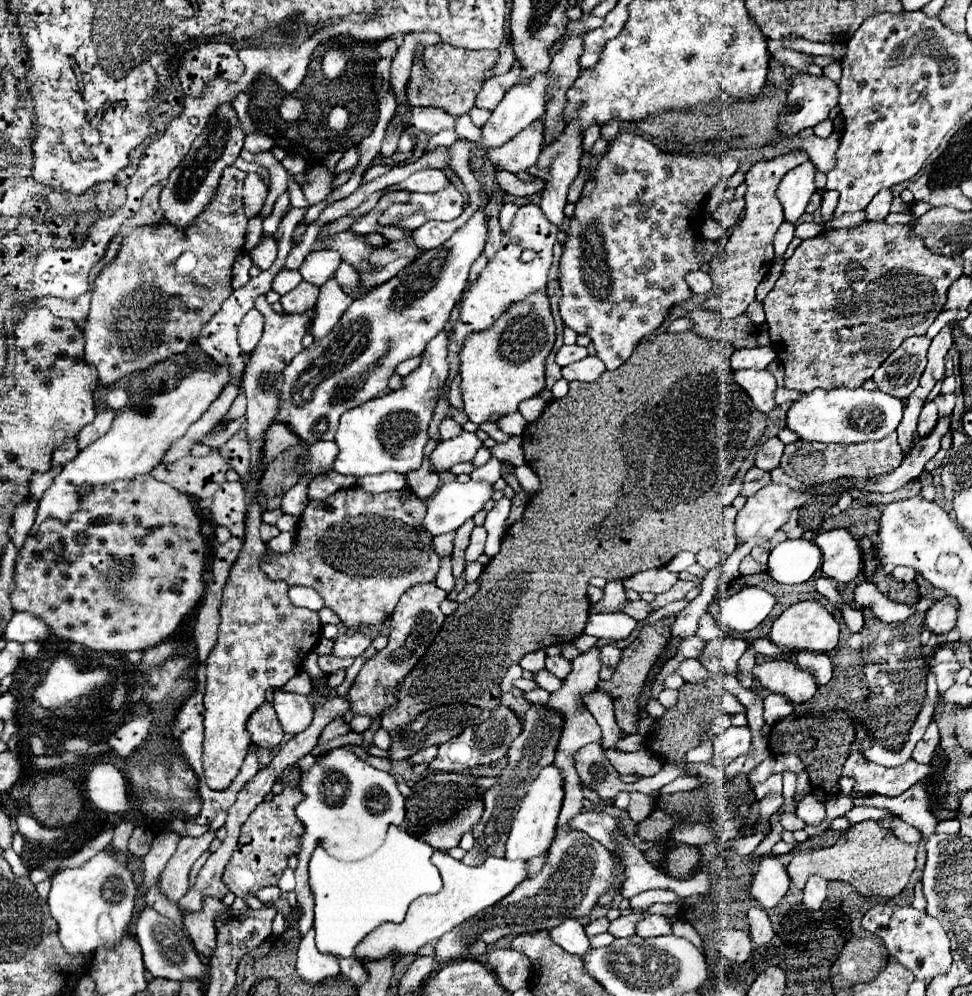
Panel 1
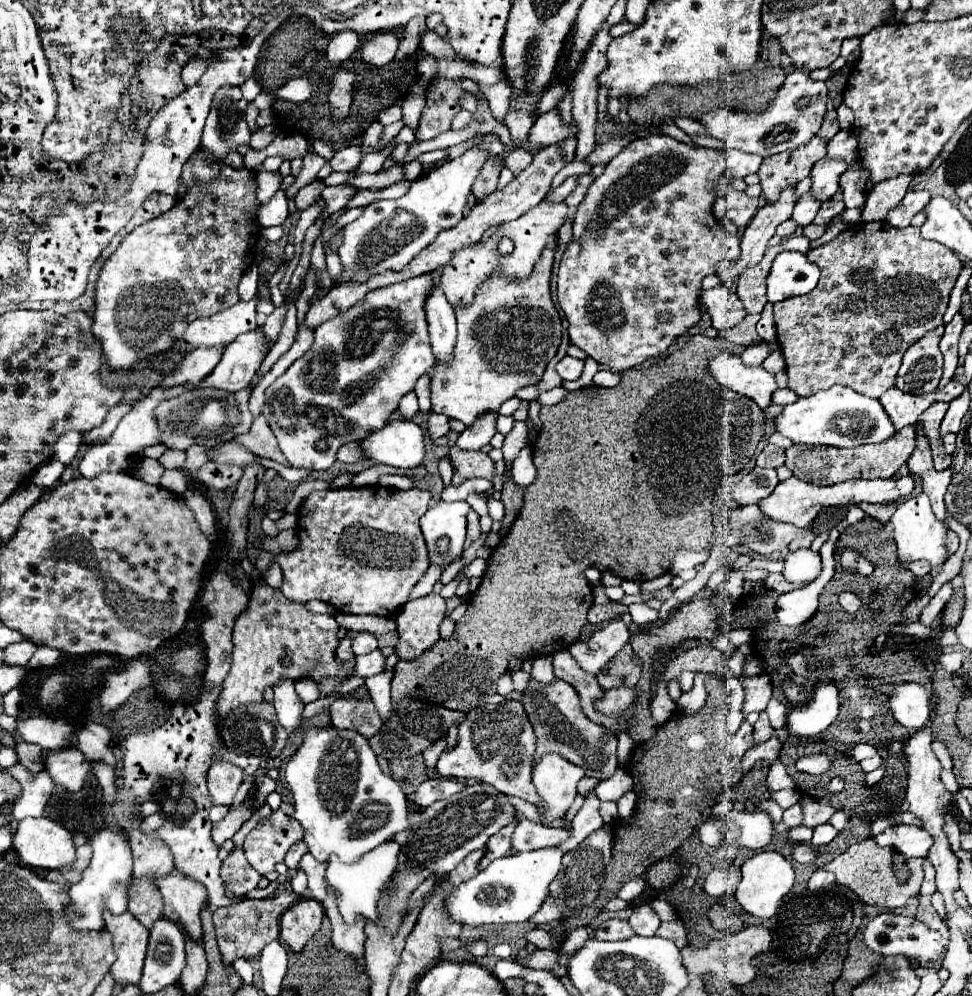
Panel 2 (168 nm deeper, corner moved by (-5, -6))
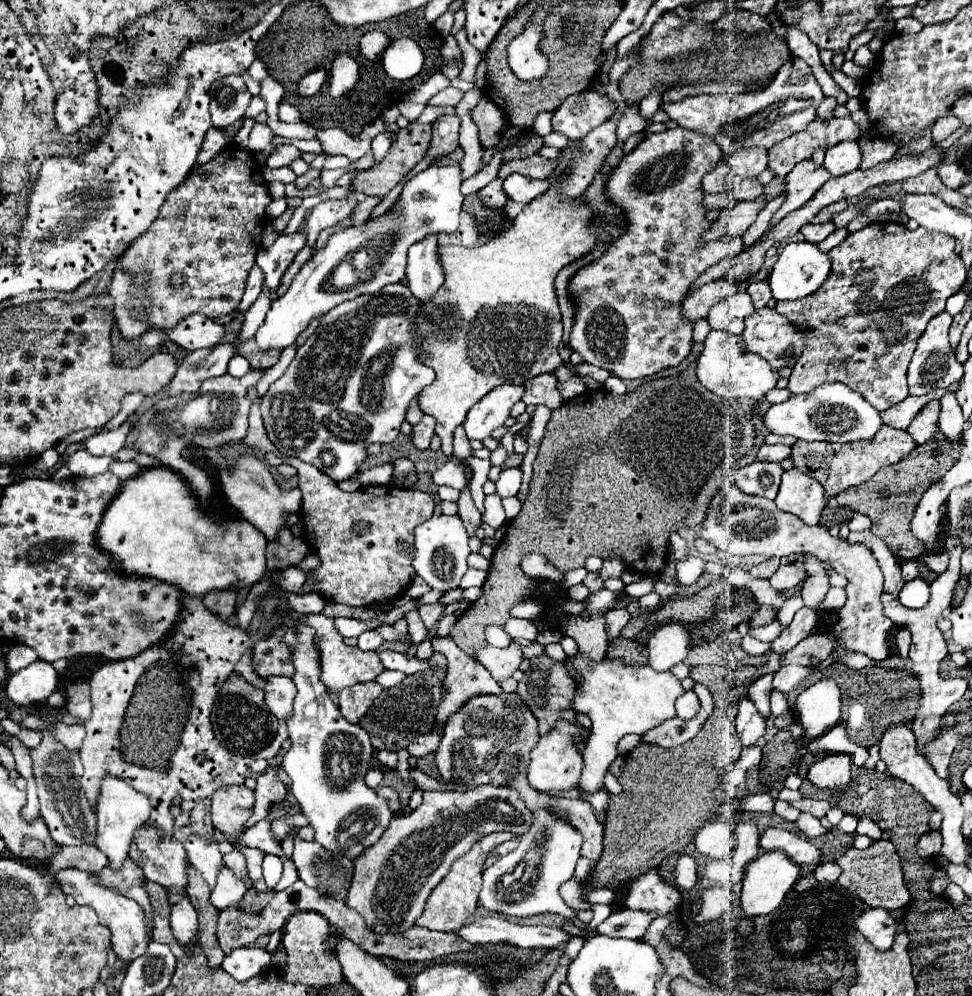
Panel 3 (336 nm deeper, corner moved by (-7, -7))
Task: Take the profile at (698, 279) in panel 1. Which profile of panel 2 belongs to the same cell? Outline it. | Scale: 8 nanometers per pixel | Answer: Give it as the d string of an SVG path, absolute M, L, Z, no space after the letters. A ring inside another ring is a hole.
M718 286L718 288L708 288L702 290L702 302L706 304L706 310L712 318L712 326L716 330L726 330L736 326L744 316L744 306L738 300L736 292L728 290L726 286Z

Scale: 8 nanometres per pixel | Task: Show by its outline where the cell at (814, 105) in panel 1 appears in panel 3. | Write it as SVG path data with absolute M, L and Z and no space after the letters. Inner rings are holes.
M792 57L780 67L776 77L762 91L738 95L692 95L676 103L660 103L660 109L664 109L680 127L710 135L722 147L724 155L728 155L742 147L770 149L784 137L804 131L808 123L816 119L816 107L822 103L822 99L824 93L812 75L812 69L802 59ZM786 105L796 111L786 111Z

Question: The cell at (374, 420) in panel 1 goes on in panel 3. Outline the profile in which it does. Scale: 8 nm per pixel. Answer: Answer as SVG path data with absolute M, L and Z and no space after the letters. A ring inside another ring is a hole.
M426 235L408 249L406 281L420 301L428 301L444 283L444 271L436 257L436 239L436 235Z

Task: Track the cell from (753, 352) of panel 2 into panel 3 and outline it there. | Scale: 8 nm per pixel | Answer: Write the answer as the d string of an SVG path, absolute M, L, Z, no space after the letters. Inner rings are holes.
M762 307L756 309L748 319L746 319L746 329L742 333L748 349L756 355L760 355L762 359L766 359L772 367L772 371L780 371L782 367L794 367L796 359L800 357L802 349L804 349L804 335L800 329L796 329L786 317L782 317L780 313L776 313L776 309L770 307Z

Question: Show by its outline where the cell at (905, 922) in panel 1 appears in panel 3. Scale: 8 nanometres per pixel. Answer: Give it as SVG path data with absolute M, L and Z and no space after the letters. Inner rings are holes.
M870 907L856 919L856 929L880 951L886 951L894 943L896 919L886 909Z

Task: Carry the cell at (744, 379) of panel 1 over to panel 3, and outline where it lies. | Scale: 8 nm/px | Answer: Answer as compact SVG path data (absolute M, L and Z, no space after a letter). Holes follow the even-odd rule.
M710 331L704 341L704 351L698 357L696 365L698 381L712 391L714 395L722 399L736 399L736 397L750 397L754 401L760 401L766 391L776 387L778 375L768 367L764 359L760 359L756 353L750 353L744 347L744 339L736 335L728 335L724 331Z

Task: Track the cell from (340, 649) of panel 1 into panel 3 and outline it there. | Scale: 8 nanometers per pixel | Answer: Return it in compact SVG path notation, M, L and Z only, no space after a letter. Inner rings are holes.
M366 631L362 635L358 635L358 647L364 649L364 651L378 651L380 645L384 643L384 639L380 637L378 631Z

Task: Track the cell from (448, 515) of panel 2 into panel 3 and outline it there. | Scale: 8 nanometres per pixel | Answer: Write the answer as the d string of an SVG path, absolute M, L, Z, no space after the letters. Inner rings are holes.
M436 513L432 519L416 527L416 555L412 567L416 575L420 575L434 591L450 591L460 585L460 579L468 569L466 565L468 555L470 555L468 533L458 515L448 517Z

